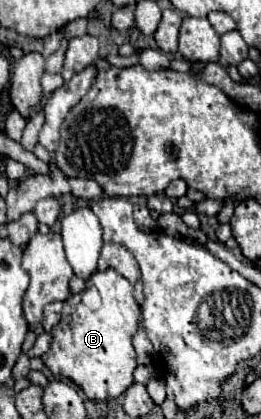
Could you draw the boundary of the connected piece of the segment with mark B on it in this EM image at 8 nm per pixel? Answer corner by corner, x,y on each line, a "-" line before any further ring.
113,267
91,275
91,285
99,289
101,307
91,311
81,303
81,293
71,295
63,303
61,321
51,329
51,347
41,359
55,377
71,379
89,399
117,399
133,385
137,363
131,339
139,329
141,309
133,297
133,285

